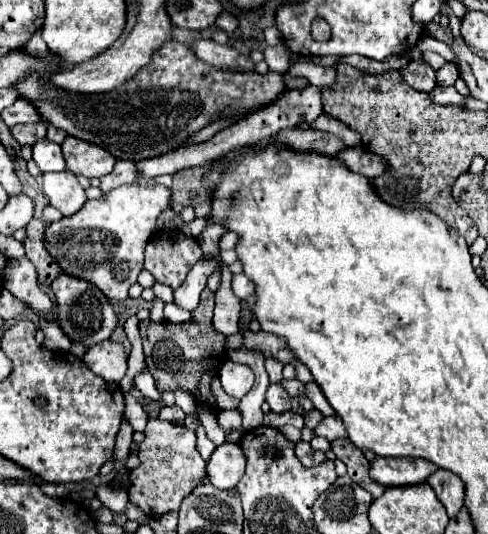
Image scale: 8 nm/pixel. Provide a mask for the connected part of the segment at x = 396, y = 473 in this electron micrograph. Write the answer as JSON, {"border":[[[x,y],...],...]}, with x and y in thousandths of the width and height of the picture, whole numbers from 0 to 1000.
{"border":[[[768,858],[760,865],[760,891],[764,899],[777,899],[789,914],[797,910],[830,910],[830,906],[855,906],[871,903],[879,888],[887,888],[895,873],[887,865],[875,865],[867,858]]]}

